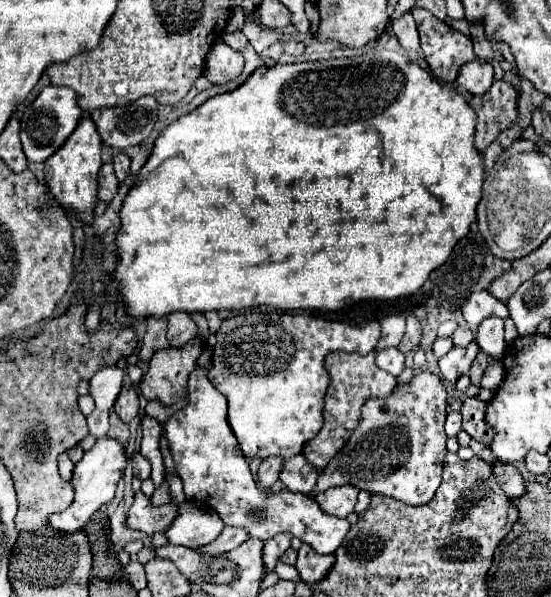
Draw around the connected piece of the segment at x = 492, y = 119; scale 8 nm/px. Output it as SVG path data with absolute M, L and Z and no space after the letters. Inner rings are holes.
M498 79L494 81L492 89L484 95L474 95L468 105L476 111L478 123L474 133L474 145L480 153L486 151L496 137L510 129L518 115L518 91L512 83Z

